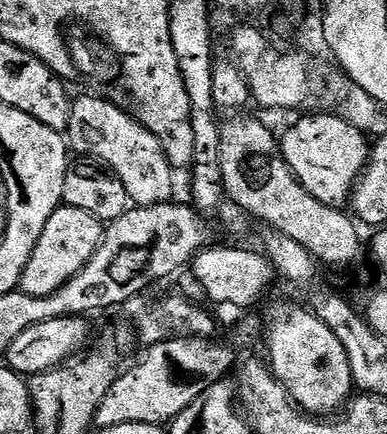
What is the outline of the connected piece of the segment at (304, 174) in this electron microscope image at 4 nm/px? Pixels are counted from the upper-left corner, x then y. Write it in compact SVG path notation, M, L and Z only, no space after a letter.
M321 114L318 118L298 117L301 119L285 135L280 135L279 145L282 160L289 165L299 184L303 184L315 200L341 208L350 201L357 179L365 171L371 146L366 135L346 122L344 117L334 114Z

